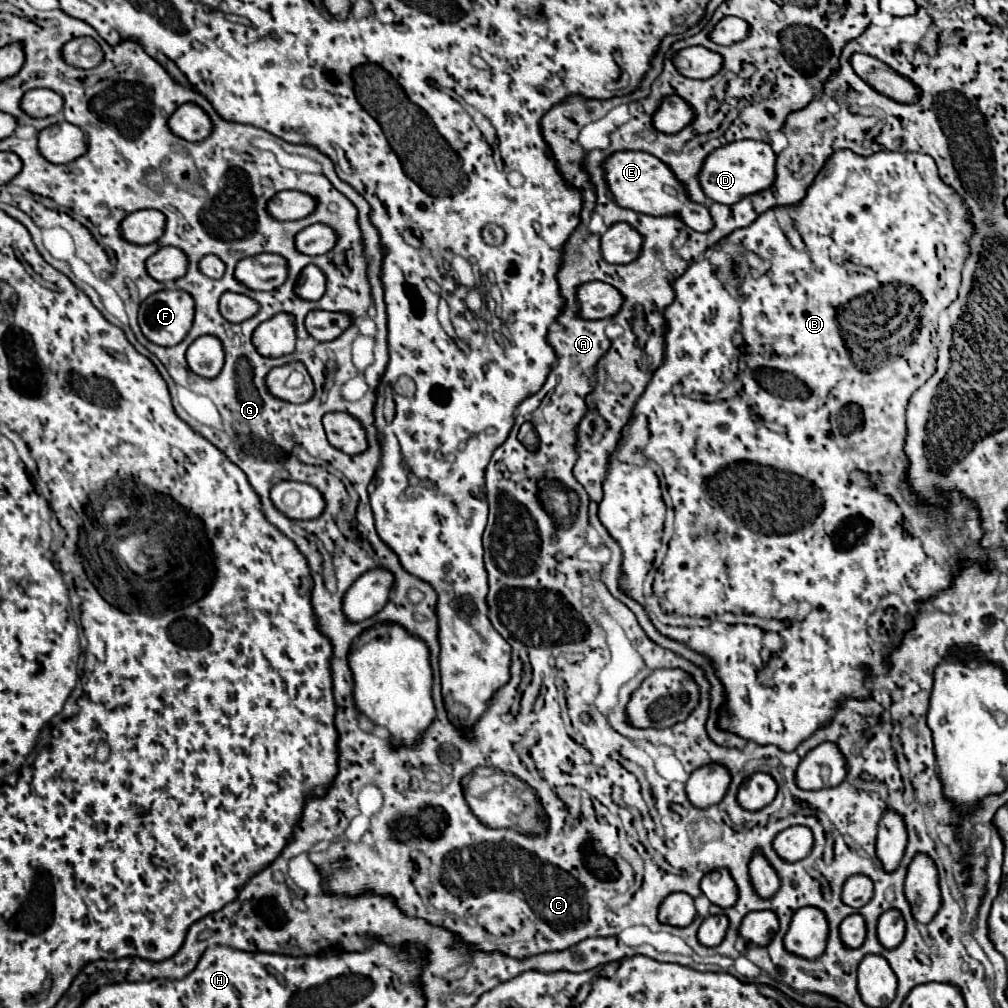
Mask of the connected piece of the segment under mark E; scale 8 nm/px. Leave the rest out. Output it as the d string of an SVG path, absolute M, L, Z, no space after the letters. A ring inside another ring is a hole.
M616 152L606 162L606 182L610 186L612 198L622 206L634 212L650 214L650 216L678 216L686 226L696 232L708 232L712 228L712 216L706 206L694 204L690 196L686 196L686 186L658 160L648 152ZM666 188L674 188L678 194L672 196Z

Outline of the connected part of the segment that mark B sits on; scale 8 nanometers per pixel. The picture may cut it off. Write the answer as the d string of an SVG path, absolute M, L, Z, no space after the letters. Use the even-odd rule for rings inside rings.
M838 150L826 162L822 172L816 176L816 180L808 188L802 204L798 204L794 210L790 208L790 214L794 214L794 226L806 244L806 252L798 252L788 244L788 238L784 236L780 226L772 220L772 212L760 214L748 228L740 228L730 236L730 242L740 242L746 250L752 250L758 256L772 262L772 268L762 278L746 280L742 284L738 298L730 296L726 286L716 276L716 268L710 264L708 258L702 258L702 260L690 264L690 268L674 282L676 298L664 312L664 316L668 320L666 360L654 372L650 384L646 386L644 394L640 396L640 400L636 402L636 408L634 408L636 412L642 412L648 416L650 442L646 446L646 456L654 458L656 464L662 466L668 491L658 480L656 472L648 466L630 466L630 464L612 466L604 480L604 500L600 502L600 510L598 510L602 524L606 526L610 536L616 542L620 542L620 548L624 554L622 588L634 600L640 602L651 622L662 634L666 634L678 642L684 642L686 646L694 648L700 654L710 656L712 662L716 664L716 672L718 672L720 680L724 682L724 688L728 694L726 710L720 716L720 726L730 732L736 732L738 736L752 740L756 744L776 744L778 748L782 748L786 752L794 750L802 740L806 740L810 734L814 734L814 730L818 726L828 724L840 700L850 698L850 696L852 698L868 696L868 692L864 690L864 684L862 684L864 682L862 666L868 664L872 674L882 674L888 670L882 664L882 646L876 644L868 634L868 618L878 608L880 600L886 598L888 594L898 594L912 615L918 608L918 604L950 586L950 572L944 566L940 566L934 558L926 556L922 542L908 532L910 530L908 524L902 524L902 508L888 496L884 478L894 468L902 466L902 460L906 460L906 454L902 450L904 434L906 434L906 418L904 418L906 404L908 404L908 398L912 396L912 392L918 390L936 370L936 350L940 344L936 320L938 320L938 314L942 310L946 310L952 300L956 300L962 264L968 256L966 238L972 234L972 226L968 222L968 210L964 208L962 198L956 196L954 190L948 188L938 178L936 164L928 154L914 154L914 152L906 152L906 154L904 152L876 152L866 158L866 156L854 154L852 150ZM866 292L870 292L870 372L862 372L854 366L852 356L850 356L844 336L842 336L842 328L838 324L838 310L844 304L848 304L852 298L858 298ZM740 328L744 332L744 340L748 342L746 350L752 356L746 356L744 350L734 348L732 340ZM736 378L738 378L738 390L736 390L734 398L724 398L724 400L716 400L716 402L708 402L702 398L702 396L716 396L722 388L726 388L726 384L734 382ZM846 404L862 406L862 414L864 414L862 430L858 430L850 436L842 436L838 432L838 412ZM784 470L798 474L798 476L782 476ZM802 602L808 602L810 605L803 607L800 605ZM726 612L756 614L760 618L778 618L778 620L782 620L782 623L776 619L759 619L760 628L746 626L746 624L726 624L726 622L718 620L718 616L726 614ZM748 730L760 732L760 734L748 734Z

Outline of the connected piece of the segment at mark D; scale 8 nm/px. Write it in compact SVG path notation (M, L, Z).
M738 140L714 150L700 172L700 184L714 202L734 204L744 196L768 190L776 180L776 154L770 144L760 140Z

